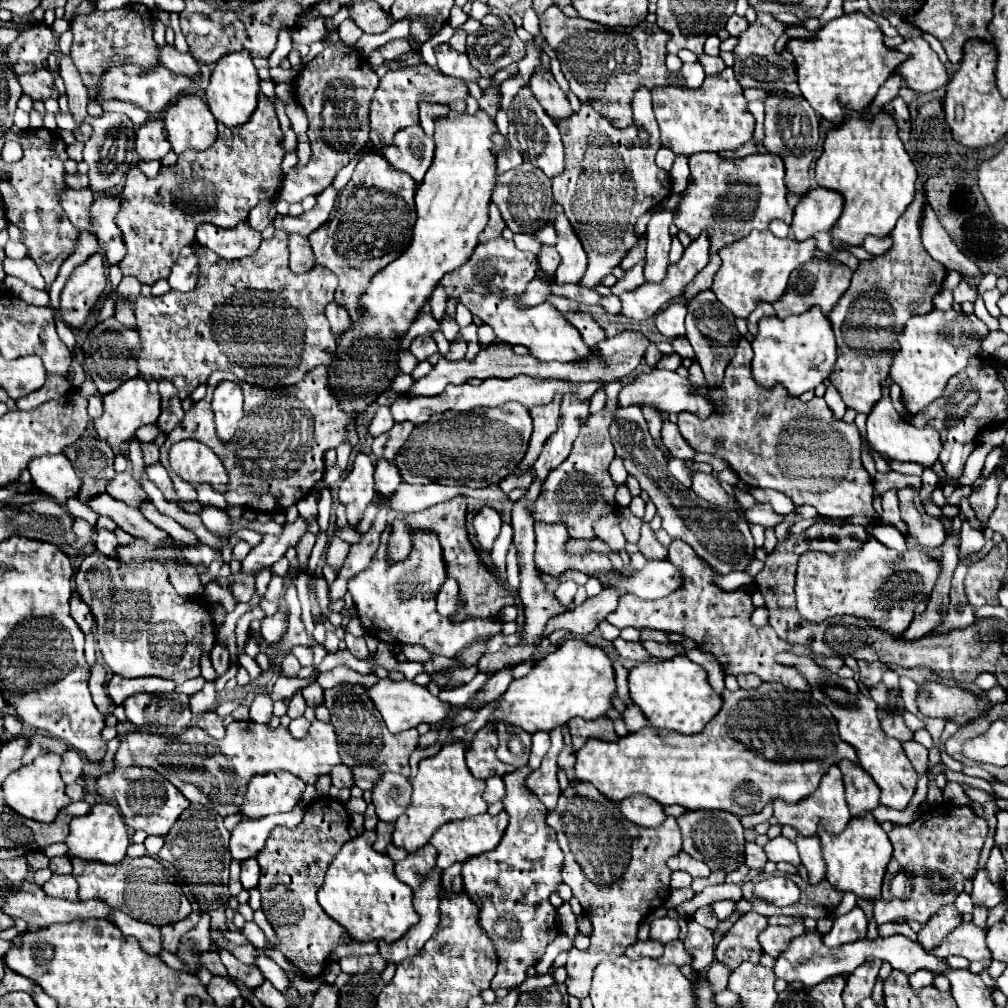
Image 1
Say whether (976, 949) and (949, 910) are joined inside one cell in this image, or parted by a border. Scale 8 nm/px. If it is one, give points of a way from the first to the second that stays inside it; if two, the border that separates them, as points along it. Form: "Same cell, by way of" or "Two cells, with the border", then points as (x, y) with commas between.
Two cells, with the border (930, 952), (942, 942), (942, 939), (946, 938), (950, 931), (953, 931), (963, 922)

